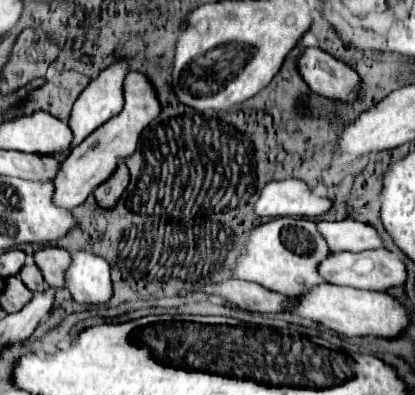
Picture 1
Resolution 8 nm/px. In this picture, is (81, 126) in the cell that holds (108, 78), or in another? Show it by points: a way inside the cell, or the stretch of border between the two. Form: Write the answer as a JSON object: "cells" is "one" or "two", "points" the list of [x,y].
{"cells":"one","points":[[86,117]]}

